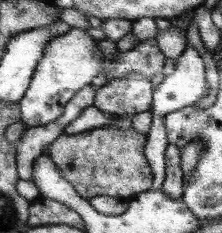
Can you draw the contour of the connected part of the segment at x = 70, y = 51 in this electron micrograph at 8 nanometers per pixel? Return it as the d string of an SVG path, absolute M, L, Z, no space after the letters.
M73 27L59 37L51 37L51 41L47 41L43 59L39 59L35 67L35 73L33 73L29 88L24 93L24 98L18 103L21 114L20 122L27 128L27 131L17 141L17 146L32 128L47 126L49 122L59 118L67 102L79 92L79 89L91 85L92 79L101 73L105 60L108 60L108 56L99 50L99 41L83 29Z

